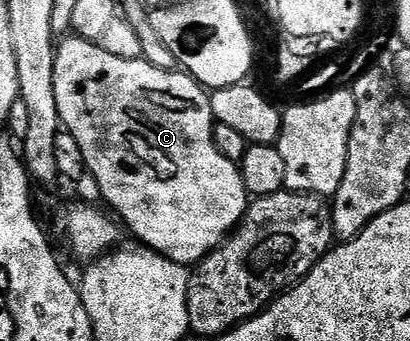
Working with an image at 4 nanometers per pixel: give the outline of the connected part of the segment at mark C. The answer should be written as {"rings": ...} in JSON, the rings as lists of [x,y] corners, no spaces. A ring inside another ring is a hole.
{"rings":[[[68,36],[64,43],[56,46],[56,63],[54,64],[54,100],[58,100],[58,112],[63,129],[78,140],[78,148],[82,148],[82,156],[88,165],[87,173],[98,180],[101,199],[118,215],[119,221],[132,229],[132,234],[137,238],[137,243],[143,244],[147,249],[154,250],[163,258],[174,260],[178,265],[191,268],[197,262],[201,262],[215,246],[220,245],[242,220],[242,216],[248,210],[250,195],[246,184],[240,175],[237,163],[226,160],[222,152],[212,139],[214,119],[212,116],[212,99],[209,91],[201,86],[191,74],[181,72],[179,69],[163,70],[154,68],[154,64],[144,61],[143,57],[136,59],[123,58],[121,55],[112,55],[106,52],[95,41],[88,41],[77,36]]]}

